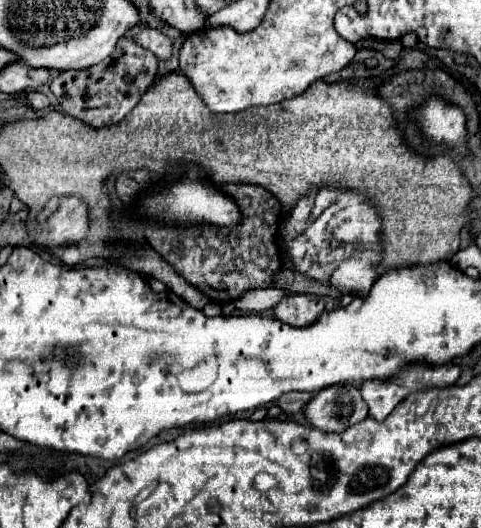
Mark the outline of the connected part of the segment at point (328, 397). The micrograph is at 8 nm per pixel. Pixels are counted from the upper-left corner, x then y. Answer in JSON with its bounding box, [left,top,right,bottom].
[305,384,367,432]

